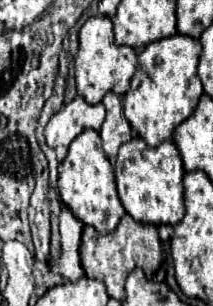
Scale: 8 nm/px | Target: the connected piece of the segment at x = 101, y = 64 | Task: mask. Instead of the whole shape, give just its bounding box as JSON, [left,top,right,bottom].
[74,16,138,104]

